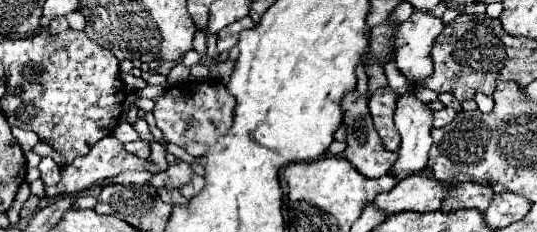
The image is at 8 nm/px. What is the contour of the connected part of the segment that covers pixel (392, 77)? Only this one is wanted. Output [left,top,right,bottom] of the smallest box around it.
[384,60,410,95]

